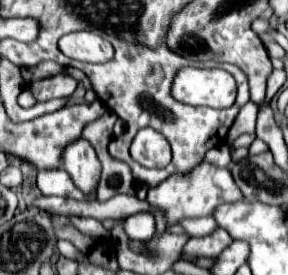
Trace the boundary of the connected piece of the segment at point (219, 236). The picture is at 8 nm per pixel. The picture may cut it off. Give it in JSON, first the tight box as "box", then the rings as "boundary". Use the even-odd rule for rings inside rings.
{"box":[183,229,231,257],"boundary":[[[215,229],[211,235],[205,237],[191,237],[183,247],[183,253],[191,257],[217,257],[227,245],[231,245],[231,235],[225,229]]]}

